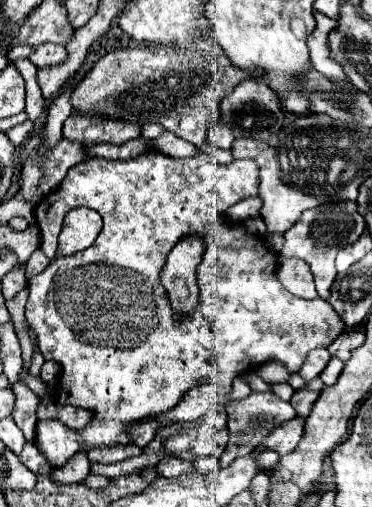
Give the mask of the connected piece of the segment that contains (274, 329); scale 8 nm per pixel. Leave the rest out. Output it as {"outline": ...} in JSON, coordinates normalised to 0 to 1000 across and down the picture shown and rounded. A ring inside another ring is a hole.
{"outline":[[[403,296],[403,300],[387,300],[355,316],[280,316],[280,312],[237,312],[226,323],[204,323],[204,331],[188,331],[177,351],[161,359],[161,367],[134,379],[129,387],[118,387],[97,410],[91,410],[91,426],[97,426],[97,438],[102,438],[102,450],[108,450],[108,493],[134,505],[134,525],[108,536],[102,544],[91,544],[81,556],[75,556],[75,572],[81,572],[81,584],[75,584],[75,596],[70,596],[70,635],[81,639],[86,655],[97,659],[97,675],[102,675],[102,686],[113,694],[113,702],[124,710],[140,710],[140,714],[156,714],[161,726],[167,726],[167,738],[161,738],[161,753],[156,761],[145,765],[145,793],[156,797],[188,797],[188,801],[210,801],[210,805],[237,805],[237,809],[253,809],[253,824],[242,828],[234,840],[220,850],[188,848],[161,830],[153,828],[110,828],[97,836],[97,864],[91,864],[91,876],[97,884],[108,888],[108,895],[124,903],[124,911],[140,919],[140,923],[161,923],[172,919],[199,895],[210,892],[242,892],[247,884],[263,884],[263,880],[339,880],[339,876],[355,876],[349,860],[344,860],[344,844],[349,836],[360,832],[382,832],[392,824],[419,824],[452,809],[462,809],[484,785],[495,781],[495,773],[505,773],[511,765],[532,761],[532,757],[548,757],[548,753],[597,753],[602,761],[624,761],[624,750],[661,734],[661,730],[688,730],[694,722],[704,722],[710,714],[731,714],[731,710],[747,710],[769,722],[769,730],[780,738],[801,734],[806,730],[806,718],[817,718],[817,706],[833,690],[849,690],[849,686],[882,686],[914,659],[930,655],[930,639],[925,631],[909,623],[909,615],[866,588],[844,588],[844,592],[817,592],[817,588],[801,588],[801,584],[785,584],[758,560],[753,552],[742,552],[742,513],[753,513],[753,505],[688,462],[672,462],[667,450],[651,442],[651,438],[634,438],[624,442],[613,434],[613,422],[608,422],[608,410],[618,410],[624,402],[656,394],[656,391],[677,391],[677,387],[694,387],[694,363],[699,363],[699,351],[694,351],[694,323],[683,316],[624,316],[618,323],[597,327],[586,320],[575,320],[559,304],[538,300],[527,308],[511,308],[511,312],[495,312],[495,316],[473,316],[462,308],[441,308],[435,300],[419,300],[419,296]],[[215,406],[231,406],[231,410],[247,410],[258,414],[274,434],[280,434],[280,450],[274,458],[263,462],[258,477],[210,497],[210,501],[194,501],[194,505],[172,505],[172,509],[151,509],[151,485],[156,485],[156,462],[167,454],[167,434],[172,426],[183,422],[183,414],[194,410],[215,410]],[[586,422],[586,436],[559,442],[565,438],[565,426],[581,426]],[[505,462],[527,462],[538,465],[551,479],[551,493],[543,505],[543,517],[532,525],[532,564],[538,564],[538,600],[543,600],[543,627],[554,631],[559,647],[495,647],[495,627],[478,627],[468,623],[468,615],[457,611],[457,596],[446,588],[446,576],[430,560],[430,536],[441,529],[441,513],[452,505],[452,497],[473,485],[473,477]]]}

